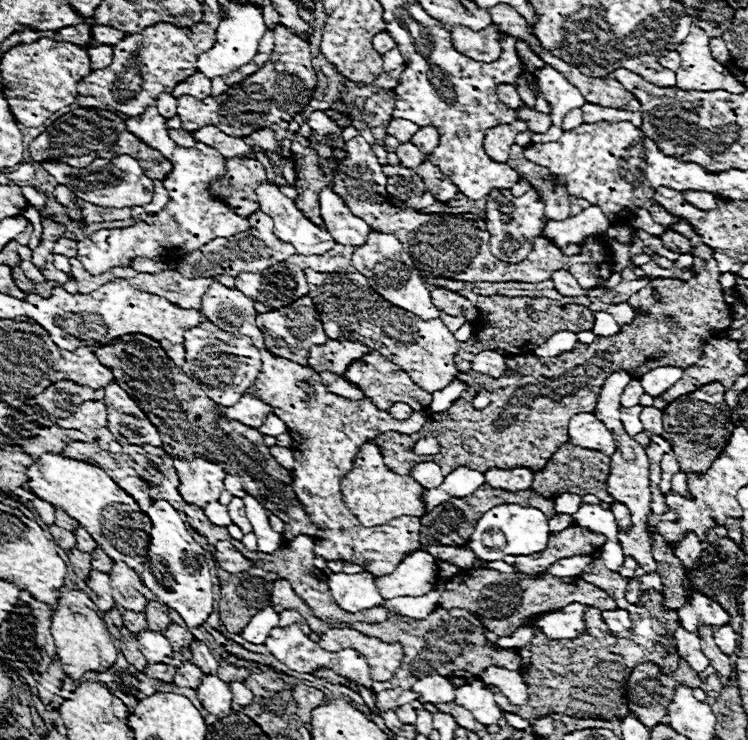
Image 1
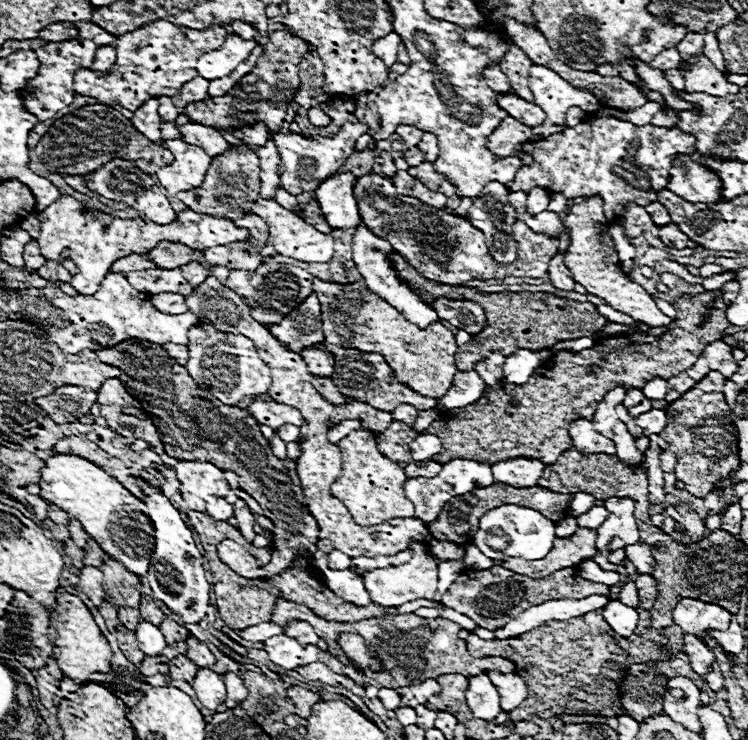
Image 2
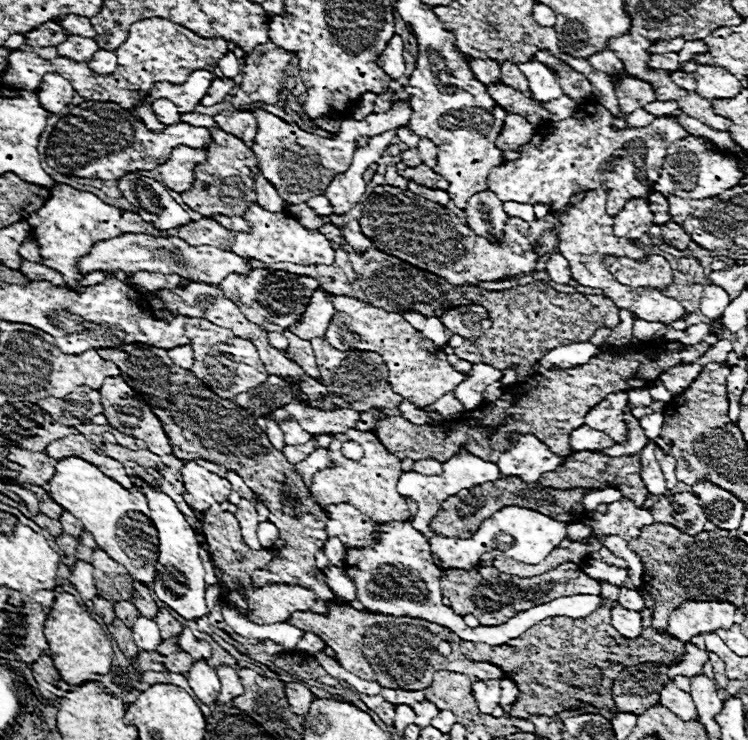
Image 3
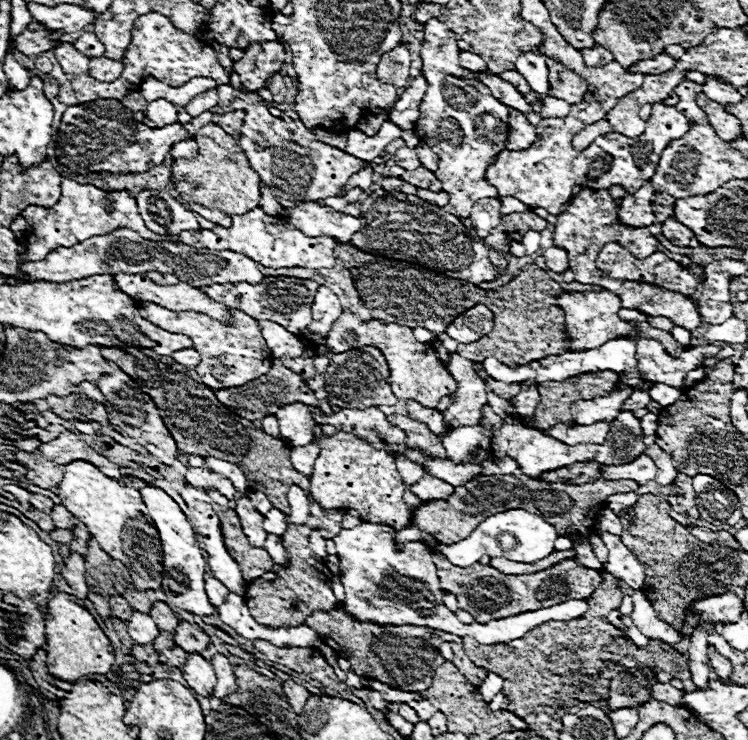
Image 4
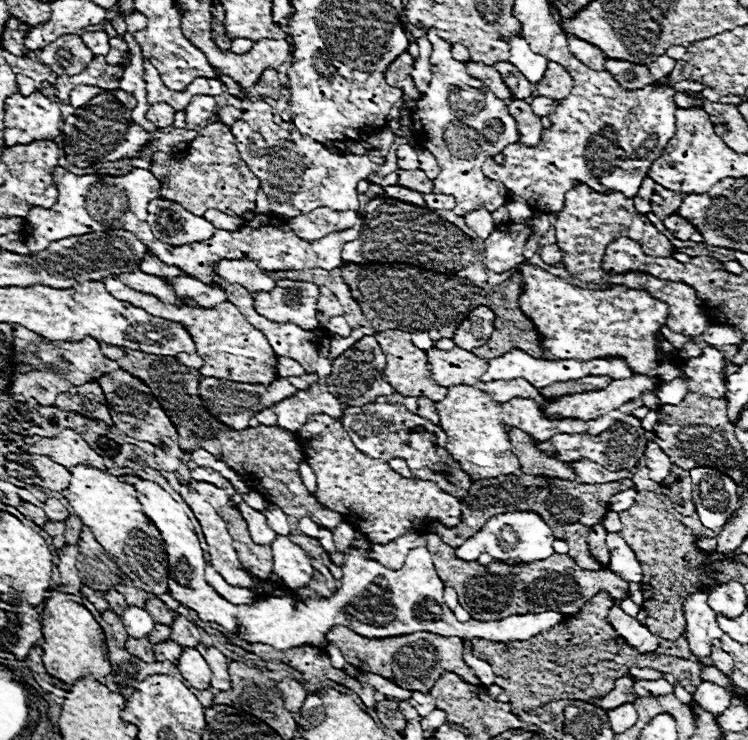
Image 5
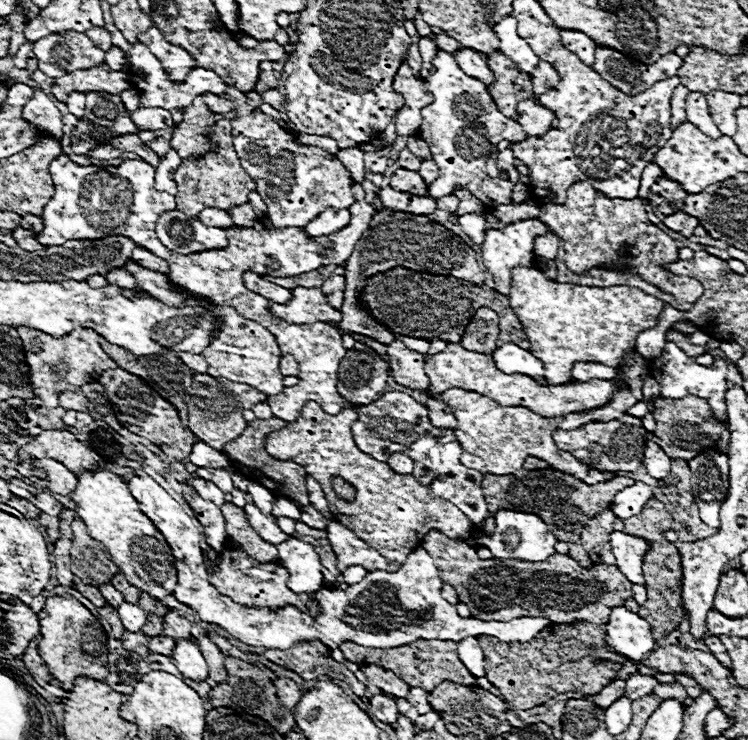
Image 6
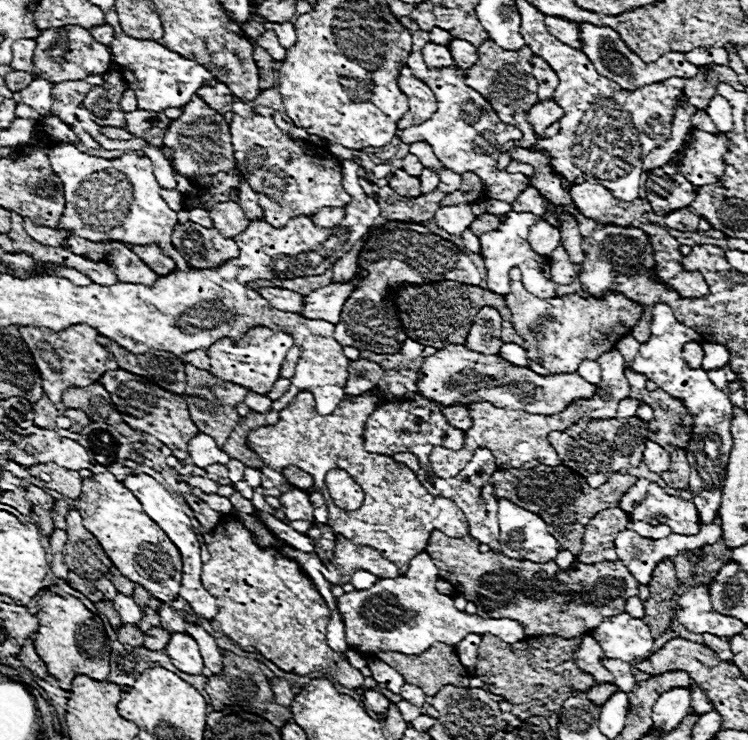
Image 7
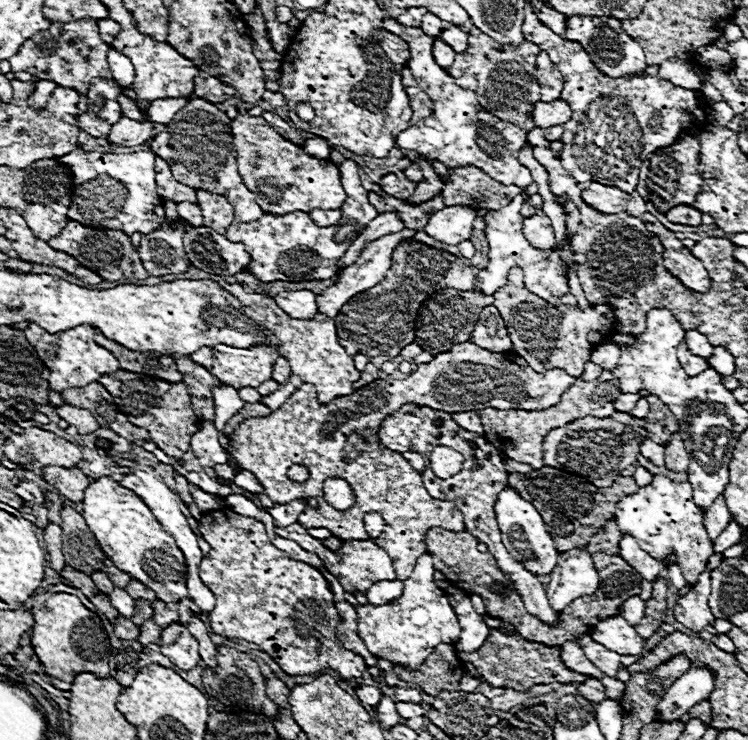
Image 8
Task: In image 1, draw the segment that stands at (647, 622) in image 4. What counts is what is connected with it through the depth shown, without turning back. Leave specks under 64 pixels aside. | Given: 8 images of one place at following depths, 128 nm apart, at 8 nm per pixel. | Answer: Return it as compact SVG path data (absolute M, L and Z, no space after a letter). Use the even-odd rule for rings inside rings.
M692 594L692 600L686 602L682 608L676 610L678 620L688 626L694 628L696 624L706 624L706 626L726 626L730 622L728 612L714 600L702 596L702 594Z

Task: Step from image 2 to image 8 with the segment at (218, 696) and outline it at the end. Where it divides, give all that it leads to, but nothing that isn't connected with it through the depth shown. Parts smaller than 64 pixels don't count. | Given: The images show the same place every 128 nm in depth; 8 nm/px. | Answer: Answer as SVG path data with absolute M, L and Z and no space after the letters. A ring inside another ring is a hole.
M174 622L166 628L162 628L158 644L160 644L160 652L164 656L168 656L170 662L182 670L192 670L200 660L198 642L188 632L186 624Z

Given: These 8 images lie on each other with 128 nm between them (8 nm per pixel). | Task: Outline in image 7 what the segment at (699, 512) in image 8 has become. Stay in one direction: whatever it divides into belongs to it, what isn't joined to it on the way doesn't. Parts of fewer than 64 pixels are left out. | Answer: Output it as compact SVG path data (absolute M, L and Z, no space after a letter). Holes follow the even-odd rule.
M654 482L648 486L646 498L632 510L628 520L630 522L642 520L648 522L650 526L666 524L674 534L682 534L682 536L700 532L700 518L694 502L670 496L664 492L662 486ZM660 516L664 518L662 522L658 520Z

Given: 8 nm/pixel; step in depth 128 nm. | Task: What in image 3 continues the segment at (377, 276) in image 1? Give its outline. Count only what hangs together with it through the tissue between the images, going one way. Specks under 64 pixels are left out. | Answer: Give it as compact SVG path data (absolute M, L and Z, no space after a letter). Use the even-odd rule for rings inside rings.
M352 220L352 222L346 222L342 228L342 236L344 236L344 240L354 248L354 250L366 250L366 248L370 248L372 246L372 242L360 232L360 224L358 224L358 220ZM404 312L402 314L404 320L412 322L412 326L416 330L420 330L428 340L432 340L436 346L446 346L448 342L448 336L446 336L446 330L444 330L444 324L438 320L438 318L424 318L422 314L416 314L416 312Z

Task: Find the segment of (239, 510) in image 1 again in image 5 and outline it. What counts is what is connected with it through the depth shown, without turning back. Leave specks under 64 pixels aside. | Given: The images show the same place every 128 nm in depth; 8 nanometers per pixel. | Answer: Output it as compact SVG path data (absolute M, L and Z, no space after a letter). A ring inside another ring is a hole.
M240 502L236 508L240 508L240 512L244 514L244 520L248 522L248 528L250 528L250 534L252 534L252 540L254 542L260 542L260 544L274 542L276 532L268 526L266 516L262 512L250 508L246 502Z

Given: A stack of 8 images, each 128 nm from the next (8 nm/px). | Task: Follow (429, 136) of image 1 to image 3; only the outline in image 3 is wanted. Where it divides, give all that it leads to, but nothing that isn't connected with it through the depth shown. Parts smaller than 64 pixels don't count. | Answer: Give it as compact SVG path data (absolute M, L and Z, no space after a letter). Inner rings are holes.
M422 138L420 144L418 144L418 152L420 152L420 158L422 158L422 164L426 164L428 168L434 168L436 166L436 156L438 156L438 148L428 140L428 138Z

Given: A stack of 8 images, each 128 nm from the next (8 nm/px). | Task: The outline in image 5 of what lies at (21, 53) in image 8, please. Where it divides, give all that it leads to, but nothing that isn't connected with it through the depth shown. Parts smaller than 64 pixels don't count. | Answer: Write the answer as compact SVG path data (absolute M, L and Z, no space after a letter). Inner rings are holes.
M64 34L56 38L52 44L40 48L36 56L42 64L46 64L58 76L60 74L72 76L72 74L80 74L95 55L85 46L80 36Z

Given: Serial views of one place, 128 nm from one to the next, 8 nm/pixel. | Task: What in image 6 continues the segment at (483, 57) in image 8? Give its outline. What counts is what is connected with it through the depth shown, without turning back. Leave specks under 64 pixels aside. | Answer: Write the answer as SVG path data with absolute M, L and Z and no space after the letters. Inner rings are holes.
M492 52L488 58L488 68L494 72L494 82L486 84L492 100L496 102L498 110L512 120L518 120L520 114L516 106L522 98L536 98L530 82L530 74L520 72L518 64L512 62L502 52Z

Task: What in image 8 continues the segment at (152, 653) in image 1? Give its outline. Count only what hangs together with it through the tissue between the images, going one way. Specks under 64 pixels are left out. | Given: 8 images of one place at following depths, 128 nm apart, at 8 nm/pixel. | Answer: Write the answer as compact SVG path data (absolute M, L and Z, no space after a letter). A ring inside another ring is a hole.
M114 588L114 590L108 594L108 598L110 598L112 606L114 606L122 616L126 616L126 618L132 618L132 616L134 616L136 604L134 604L134 598L132 598L126 590Z

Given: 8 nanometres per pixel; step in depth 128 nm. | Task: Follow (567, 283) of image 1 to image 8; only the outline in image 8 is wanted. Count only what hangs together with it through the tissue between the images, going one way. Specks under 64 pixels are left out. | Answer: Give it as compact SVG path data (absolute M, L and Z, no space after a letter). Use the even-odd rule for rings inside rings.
M534 214L530 218L524 218L522 234L524 234L524 238L528 238L528 242L532 242L532 246L540 246L544 250L554 248L554 244L556 244L554 230L550 226L548 216L544 216L544 214Z

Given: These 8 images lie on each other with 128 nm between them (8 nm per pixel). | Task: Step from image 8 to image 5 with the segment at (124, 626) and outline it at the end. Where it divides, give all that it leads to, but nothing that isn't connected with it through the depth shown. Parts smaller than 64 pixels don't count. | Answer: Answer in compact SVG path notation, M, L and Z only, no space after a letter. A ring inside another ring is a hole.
M128 636L124 648L126 648L130 654L136 654L136 658L144 658L146 662L152 662L152 660L154 660L152 642L148 642L146 638L132 638L132 636Z

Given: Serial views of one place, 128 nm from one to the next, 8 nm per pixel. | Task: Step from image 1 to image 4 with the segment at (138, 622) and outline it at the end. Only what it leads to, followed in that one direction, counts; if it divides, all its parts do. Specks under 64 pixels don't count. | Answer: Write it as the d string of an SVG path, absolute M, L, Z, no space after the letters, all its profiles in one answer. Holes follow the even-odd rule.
M110 596L108 602L110 602L112 616L116 616L116 618L120 618L120 620L128 620L128 618L130 618L130 614L132 614L134 608L132 608L122 596Z

